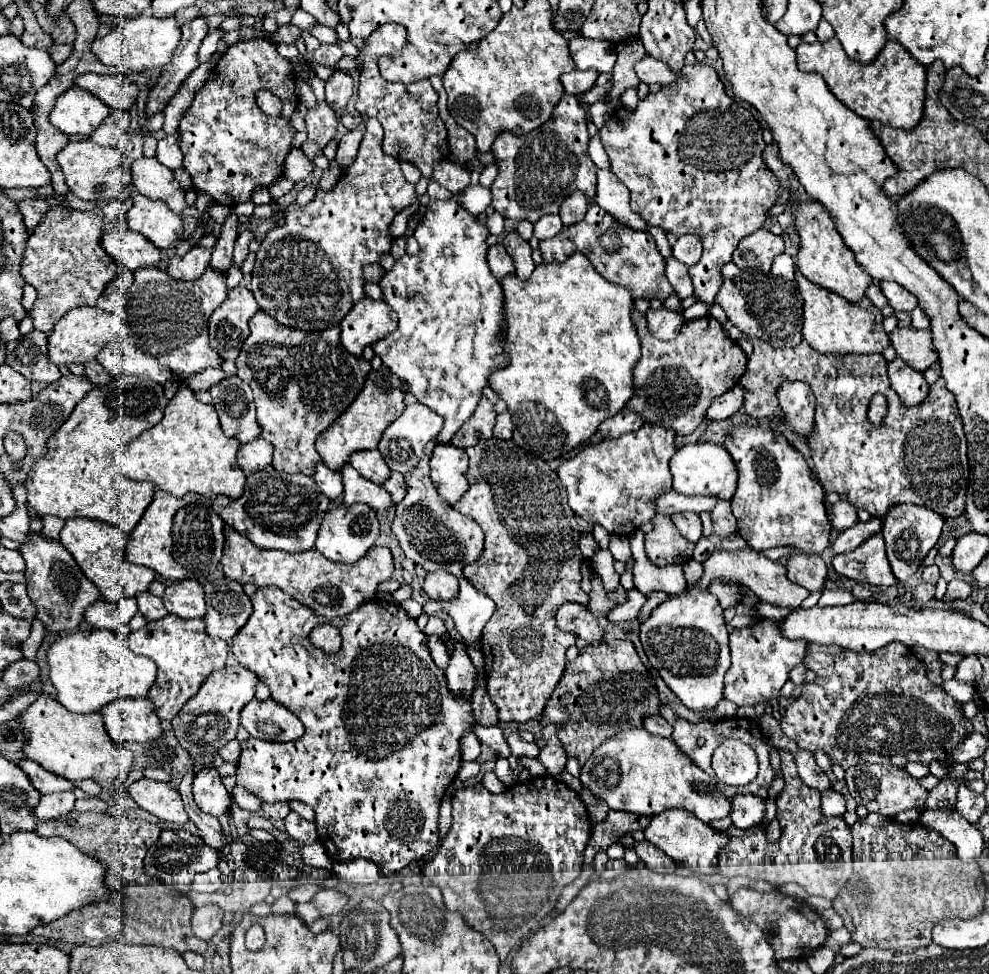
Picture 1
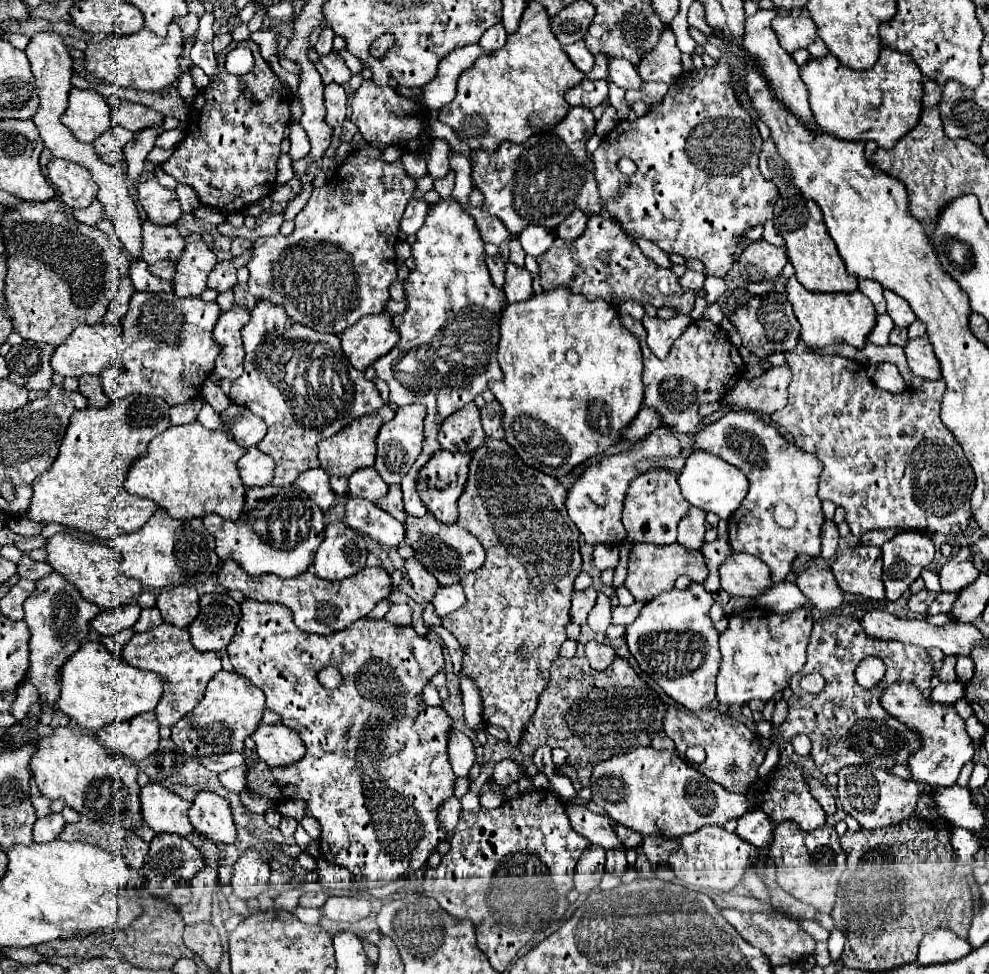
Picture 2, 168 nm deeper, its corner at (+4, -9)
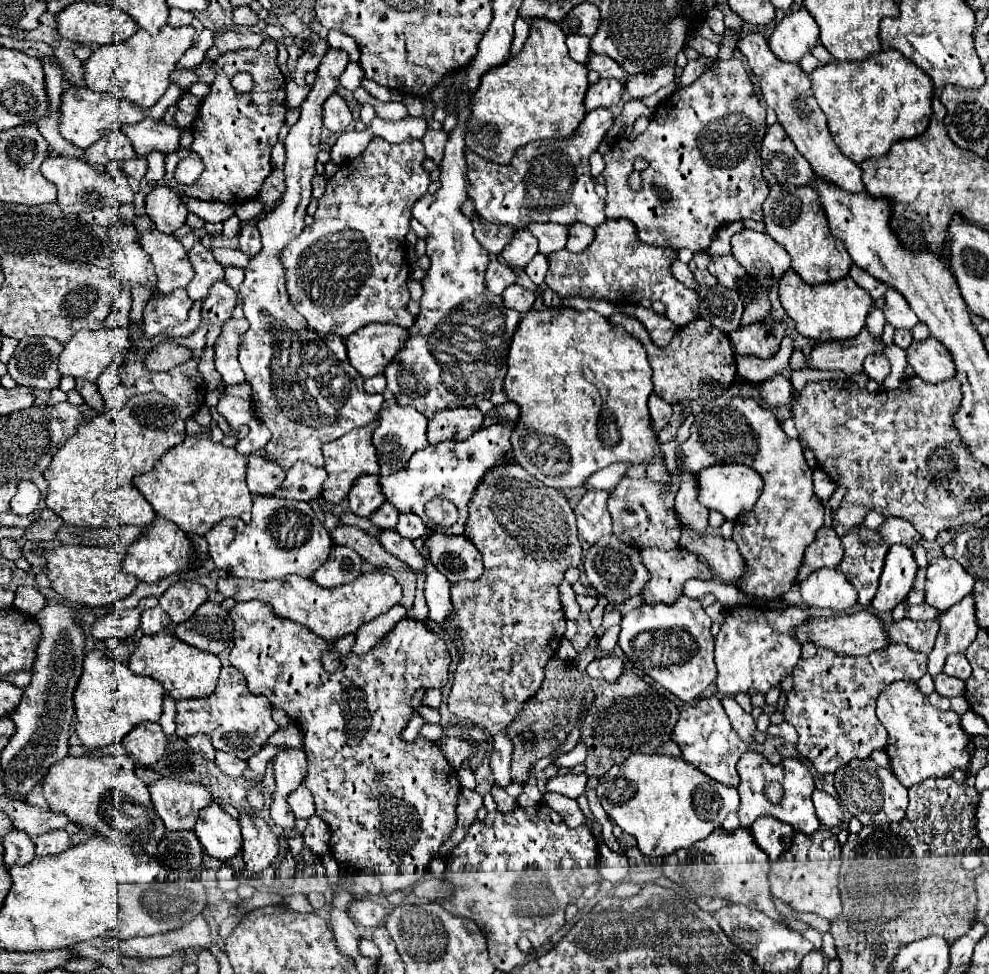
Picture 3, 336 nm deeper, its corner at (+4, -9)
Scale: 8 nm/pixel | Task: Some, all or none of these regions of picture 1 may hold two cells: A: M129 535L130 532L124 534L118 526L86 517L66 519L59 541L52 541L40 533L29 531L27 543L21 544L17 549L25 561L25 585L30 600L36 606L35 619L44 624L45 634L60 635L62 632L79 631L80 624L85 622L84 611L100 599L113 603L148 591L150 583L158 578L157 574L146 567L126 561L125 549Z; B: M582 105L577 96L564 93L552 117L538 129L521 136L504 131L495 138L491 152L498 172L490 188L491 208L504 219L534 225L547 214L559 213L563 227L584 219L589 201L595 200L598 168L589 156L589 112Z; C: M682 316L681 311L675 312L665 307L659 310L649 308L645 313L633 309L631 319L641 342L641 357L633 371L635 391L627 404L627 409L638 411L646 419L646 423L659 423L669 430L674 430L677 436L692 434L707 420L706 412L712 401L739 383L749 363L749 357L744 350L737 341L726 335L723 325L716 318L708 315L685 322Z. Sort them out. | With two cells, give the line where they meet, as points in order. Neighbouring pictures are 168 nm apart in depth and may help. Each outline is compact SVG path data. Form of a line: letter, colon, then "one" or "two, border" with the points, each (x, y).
A: two, border (59, 540), (59, 543), (73, 557), (81, 571), (100, 592), (101, 598)
B: two, border (588, 201), (585, 195), (577, 190), (557, 206), (558, 212)
C: two, border (645, 313), (647, 329), (655, 337), (662, 340), (673, 339), (685, 322)

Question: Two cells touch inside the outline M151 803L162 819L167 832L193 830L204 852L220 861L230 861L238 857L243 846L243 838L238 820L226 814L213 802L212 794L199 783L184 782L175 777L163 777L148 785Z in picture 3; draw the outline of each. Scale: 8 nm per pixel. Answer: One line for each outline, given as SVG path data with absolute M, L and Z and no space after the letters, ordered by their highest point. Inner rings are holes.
M163 777L148 785L151 803L167 832L194 830L200 812L212 805L212 794L199 783Z
M216 802L200 812L193 831L209 857L230 861L240 854L243 838L238 820L226 814Z

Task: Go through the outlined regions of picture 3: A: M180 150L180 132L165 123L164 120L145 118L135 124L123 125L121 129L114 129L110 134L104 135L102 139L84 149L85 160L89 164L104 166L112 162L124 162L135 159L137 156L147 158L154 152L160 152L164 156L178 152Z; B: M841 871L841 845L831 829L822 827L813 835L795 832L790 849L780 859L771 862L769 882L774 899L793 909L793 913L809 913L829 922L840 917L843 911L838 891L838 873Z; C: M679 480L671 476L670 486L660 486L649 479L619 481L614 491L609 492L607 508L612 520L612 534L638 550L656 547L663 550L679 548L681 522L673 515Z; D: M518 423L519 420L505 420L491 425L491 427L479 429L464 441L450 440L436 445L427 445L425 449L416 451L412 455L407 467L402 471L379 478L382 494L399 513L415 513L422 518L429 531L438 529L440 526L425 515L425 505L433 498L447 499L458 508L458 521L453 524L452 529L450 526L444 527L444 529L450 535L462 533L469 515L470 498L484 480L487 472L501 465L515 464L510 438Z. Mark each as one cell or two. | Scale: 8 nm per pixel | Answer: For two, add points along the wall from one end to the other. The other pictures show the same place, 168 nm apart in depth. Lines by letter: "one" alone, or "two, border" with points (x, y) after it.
A: two, border (121, 129), (130, 141), (136, 156)
B: one
C: one
D: one

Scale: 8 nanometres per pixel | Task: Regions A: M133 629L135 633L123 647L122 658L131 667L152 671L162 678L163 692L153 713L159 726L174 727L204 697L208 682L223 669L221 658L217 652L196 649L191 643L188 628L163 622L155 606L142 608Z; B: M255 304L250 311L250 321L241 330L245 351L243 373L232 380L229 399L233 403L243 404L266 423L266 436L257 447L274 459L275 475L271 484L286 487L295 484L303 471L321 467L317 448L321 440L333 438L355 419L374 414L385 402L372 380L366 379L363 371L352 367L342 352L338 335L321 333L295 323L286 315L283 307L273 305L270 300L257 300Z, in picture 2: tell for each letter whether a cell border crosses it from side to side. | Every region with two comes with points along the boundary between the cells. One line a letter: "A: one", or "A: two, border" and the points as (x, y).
A: two, border (163, 622), (148, 630), (135, 632)
B: one

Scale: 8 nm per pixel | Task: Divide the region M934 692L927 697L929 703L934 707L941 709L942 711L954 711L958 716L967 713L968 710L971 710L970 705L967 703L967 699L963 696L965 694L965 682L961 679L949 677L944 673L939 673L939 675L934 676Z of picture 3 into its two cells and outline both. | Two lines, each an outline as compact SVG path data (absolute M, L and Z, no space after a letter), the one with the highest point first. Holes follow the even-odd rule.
M944 673L934 676L934 692L942 697L954 698L965 694L965 682L961 679L949 677Z
M933 692L927 699L934 707L941 709L942 711L954 711L958 716L962 716L962 714L971 710L970 705L967 703L967 699L965 699L963 695L954 698L946 698Z

